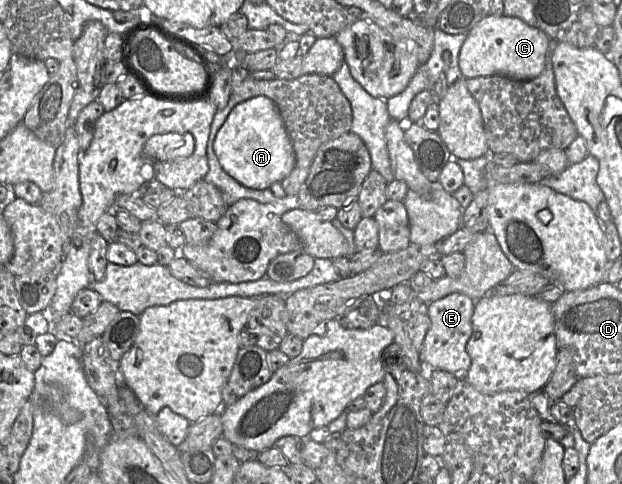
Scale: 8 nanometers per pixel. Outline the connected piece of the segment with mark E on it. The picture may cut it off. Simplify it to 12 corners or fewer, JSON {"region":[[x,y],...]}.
{"region":[[452,293],[427,305],[426,370],[464,376],[475,300]]}

